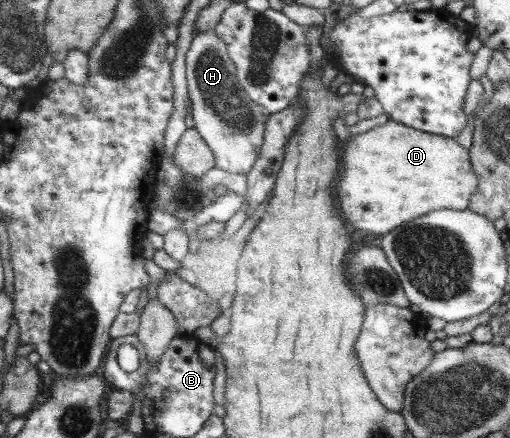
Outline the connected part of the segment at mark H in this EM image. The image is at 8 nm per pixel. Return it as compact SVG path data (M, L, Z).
M213 29L199 32L190 40L189 48L185 53L187 99L191 103L190 115L193 119L193 128L213 153L215 167L232 174L248 174L253 169L253 163L261 154L263 136L265 135L265 121L269 114L253 100L248 99L248 96L241 90L235 76L236 68L229 58L226 48L226 44L214 35Z

